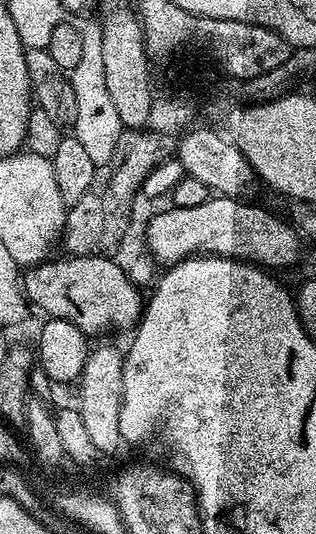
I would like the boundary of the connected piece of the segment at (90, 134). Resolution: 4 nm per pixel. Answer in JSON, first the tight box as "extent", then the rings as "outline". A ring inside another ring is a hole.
{"extent":[70,34,122,166],"outline":[[[99,34],[84,36],[84,53],[78,66],[70,72],[74,94],[77,95],[77,118],[74,123],[74,134],[82,146],[90,153],[90,159],[97,166],[110,162],[114,146],[118,142],[122,125],[118,113],[114,110],[114,101],[106,90],[106,66],[102,59],[102,38]]]}

